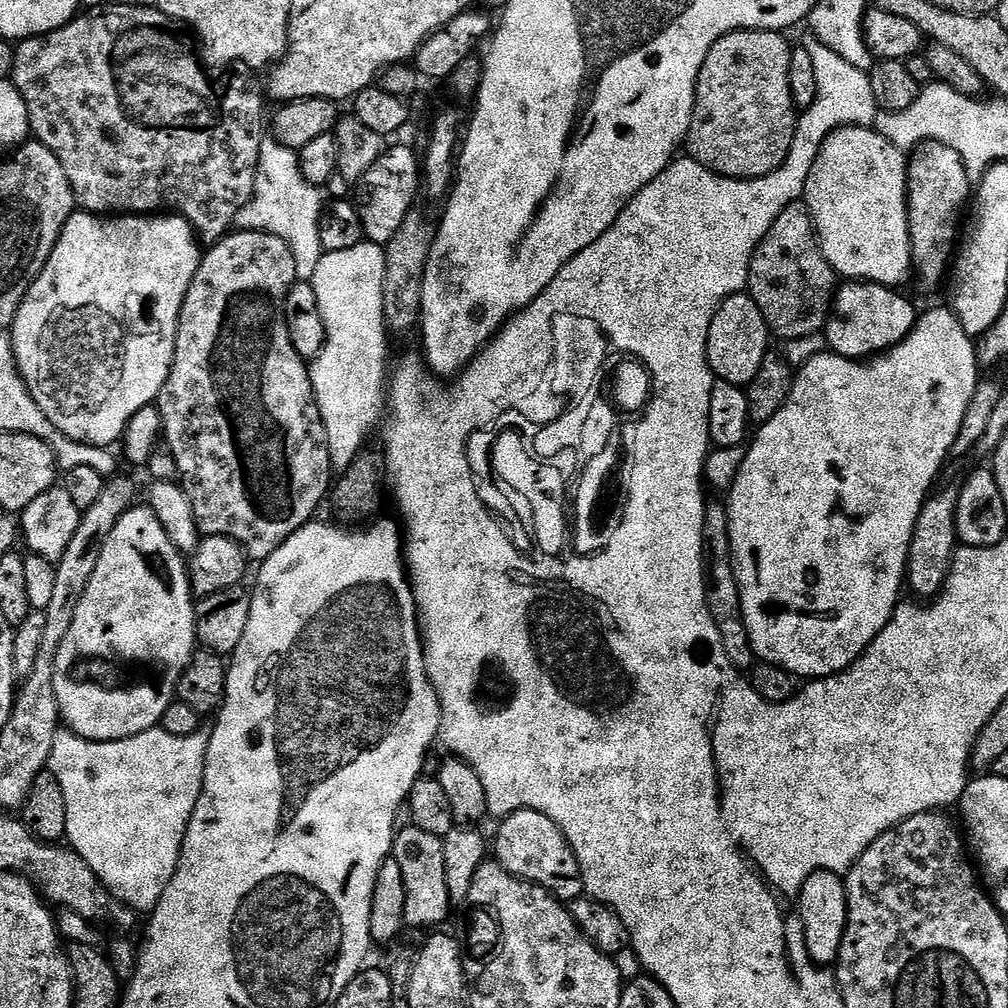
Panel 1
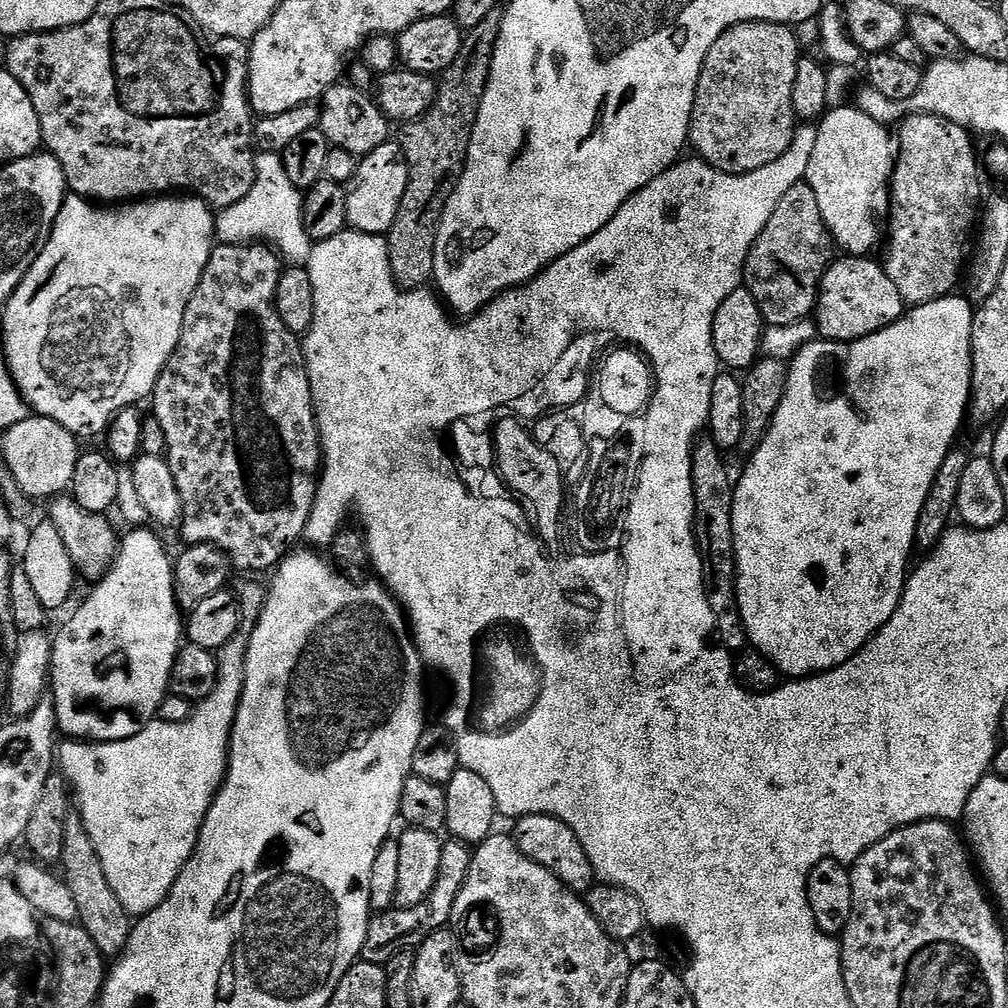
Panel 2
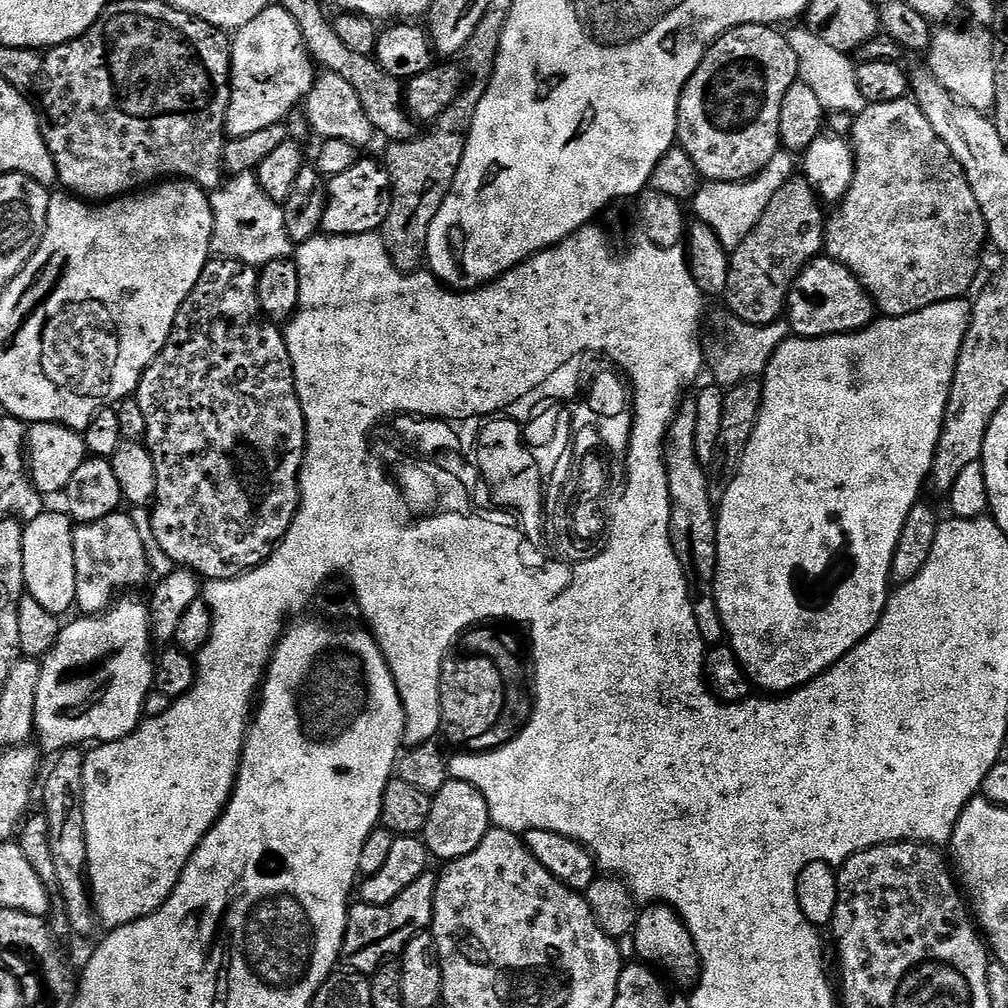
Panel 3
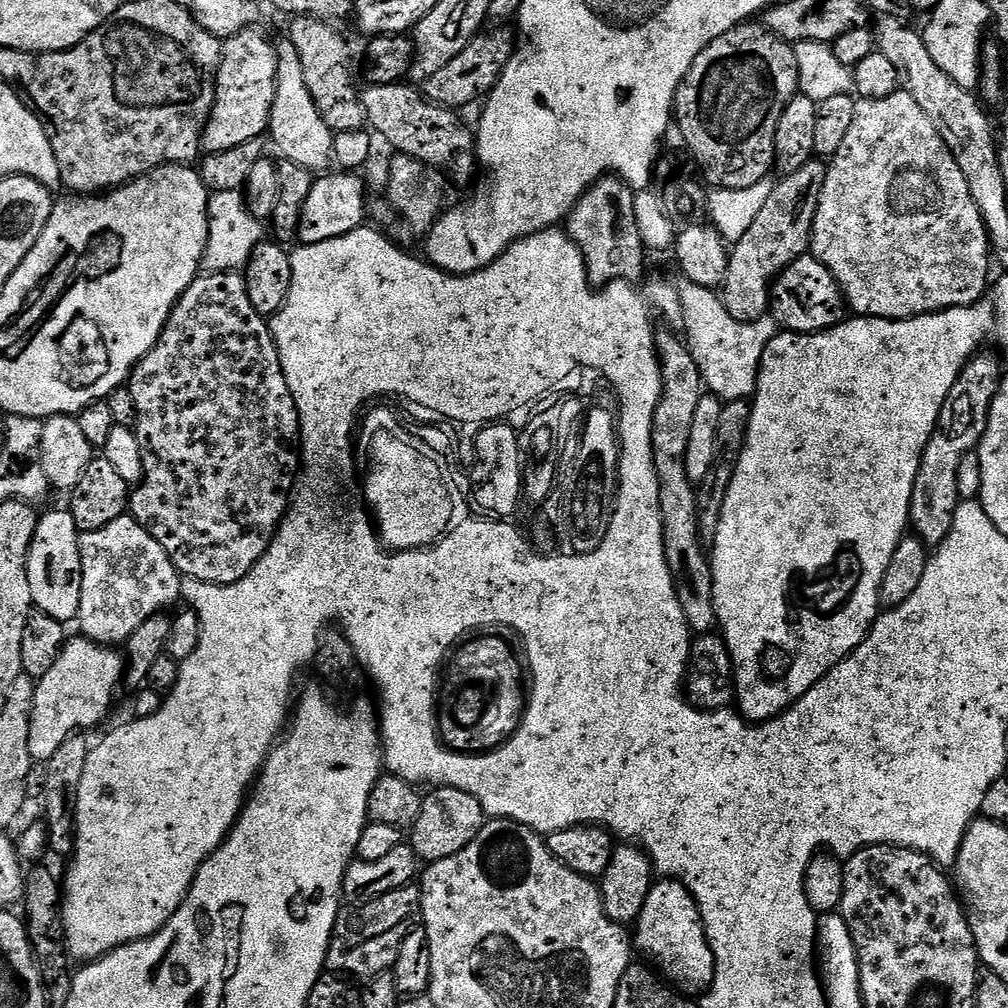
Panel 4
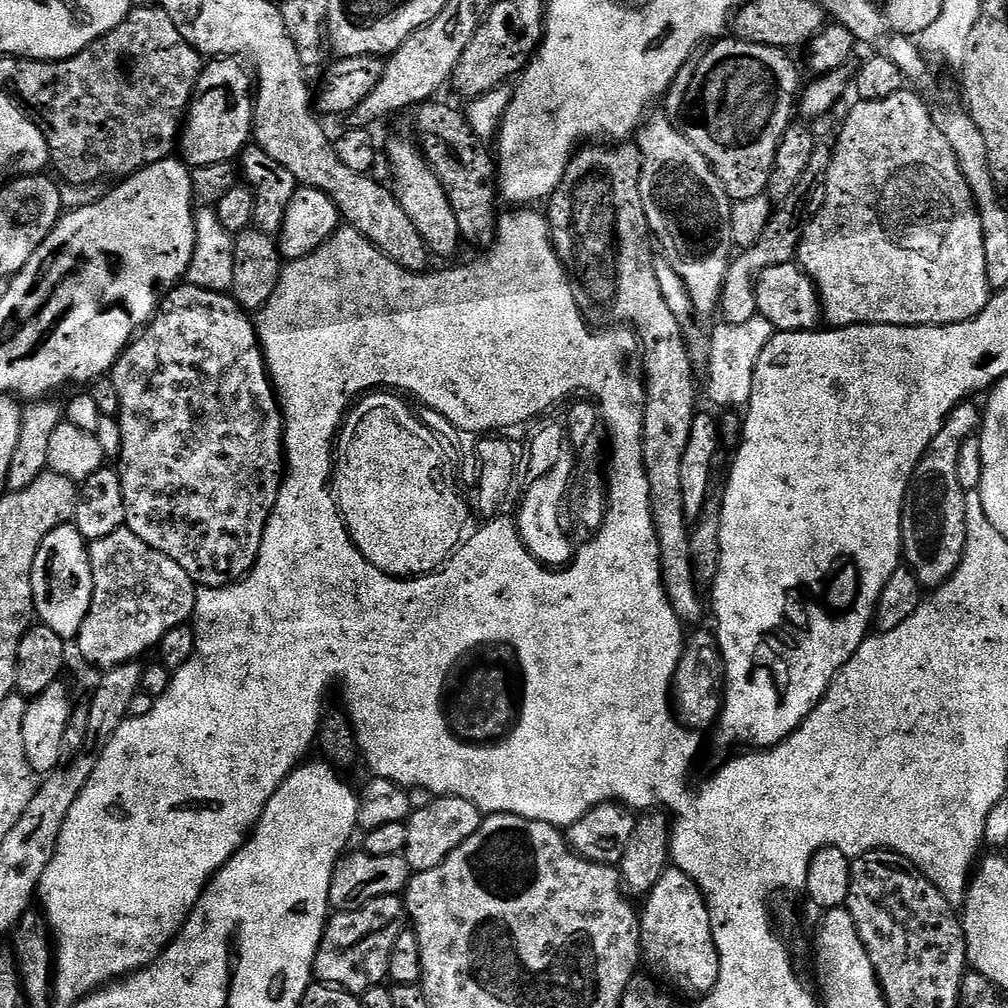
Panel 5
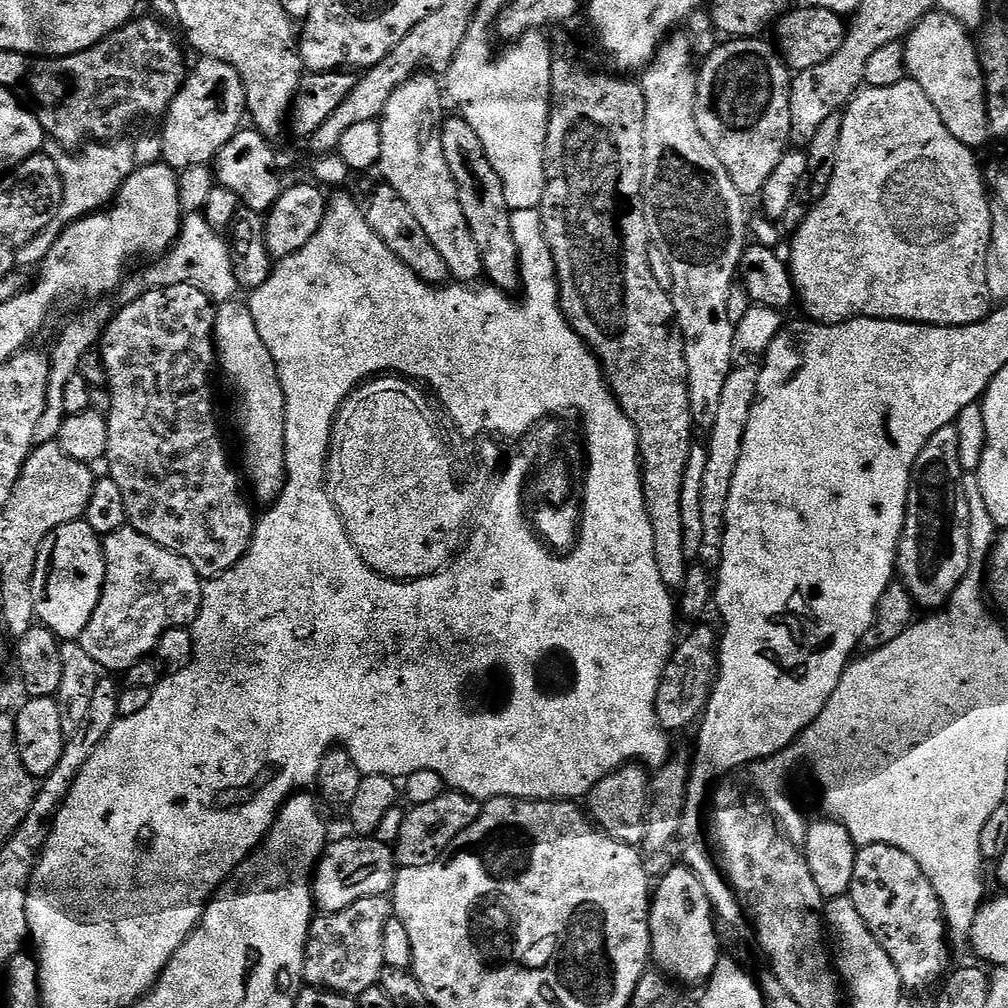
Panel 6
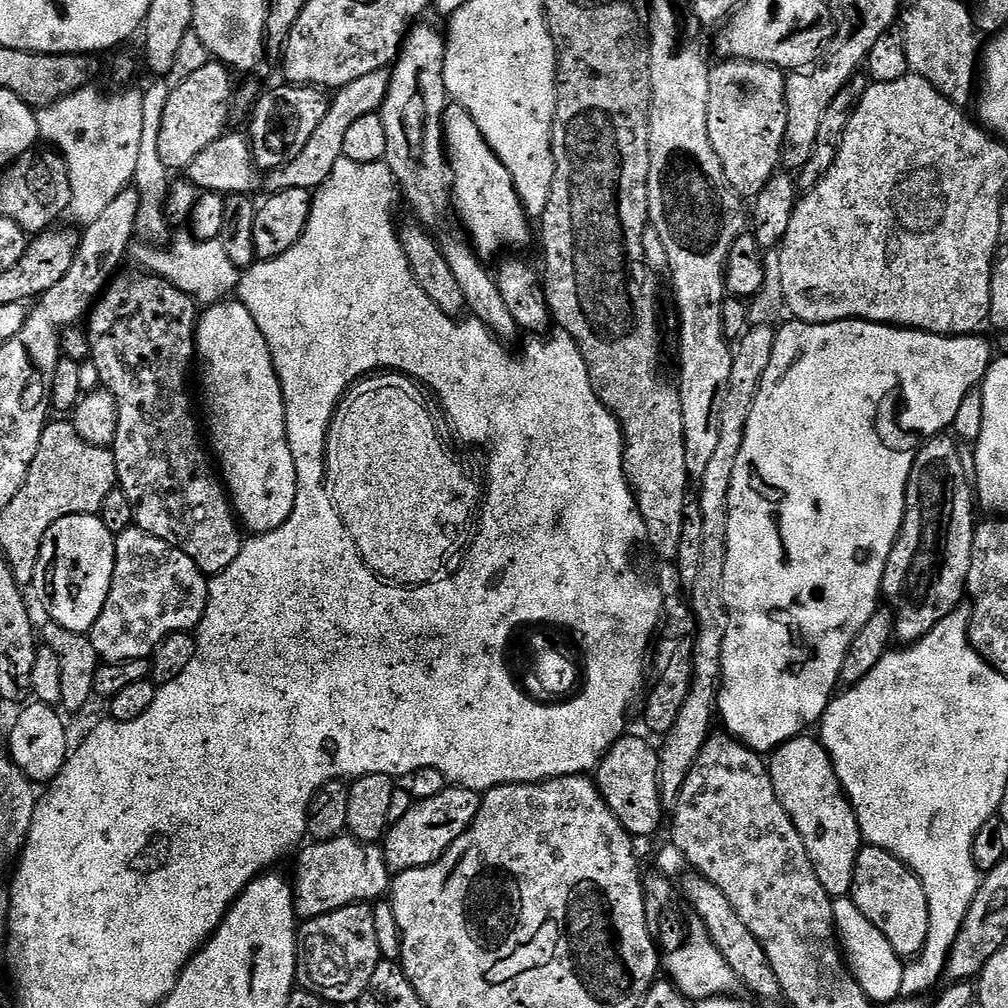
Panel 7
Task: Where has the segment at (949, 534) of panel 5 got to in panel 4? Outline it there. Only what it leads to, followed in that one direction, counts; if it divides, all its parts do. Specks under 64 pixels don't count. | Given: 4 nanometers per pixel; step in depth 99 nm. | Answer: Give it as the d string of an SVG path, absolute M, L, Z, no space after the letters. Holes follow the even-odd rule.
M984 355L973 356L962 370L958 382L954 382L930 442L922 454L908 519L911 531L929 546L939 546L950 534L956 507L961 501L958 494L958 466L962 466L962 458L966 458L968 452L977 451L981 438L986 434L996 391L1000 389L1000 364L994 357Z

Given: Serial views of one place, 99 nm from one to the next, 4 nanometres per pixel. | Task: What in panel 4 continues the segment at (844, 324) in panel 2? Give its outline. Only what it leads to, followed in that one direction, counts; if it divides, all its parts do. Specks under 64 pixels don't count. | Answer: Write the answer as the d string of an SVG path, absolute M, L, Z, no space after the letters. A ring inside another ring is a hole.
M805 254L776 277L772 286L770 312L775 316L777 325L789 332L825 332L828 328L844 323L846 301L831 270L818 262L815 256Z

